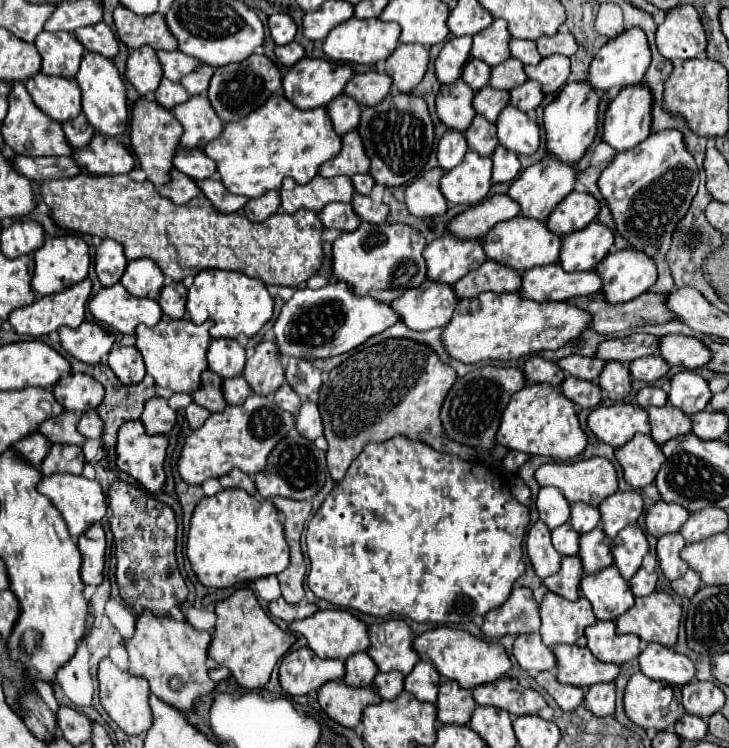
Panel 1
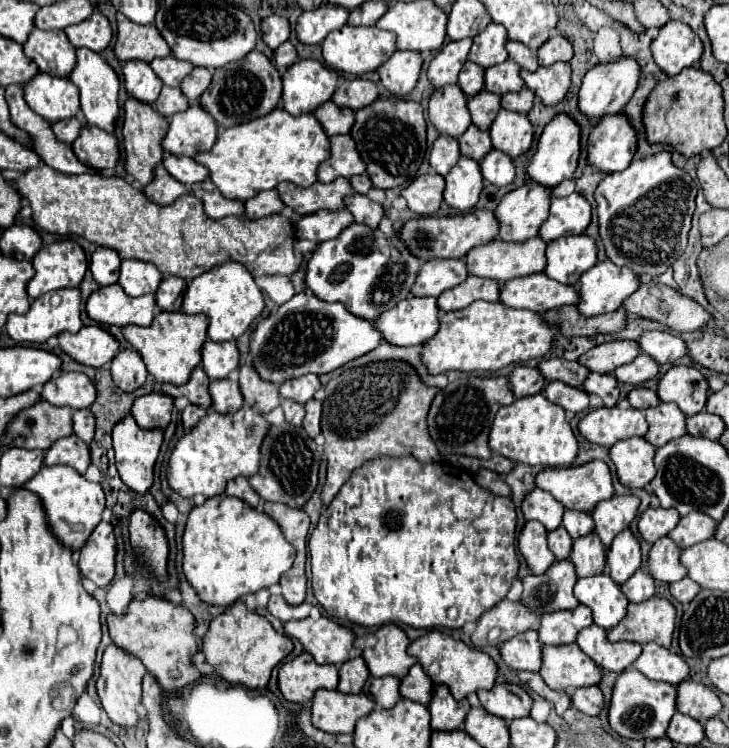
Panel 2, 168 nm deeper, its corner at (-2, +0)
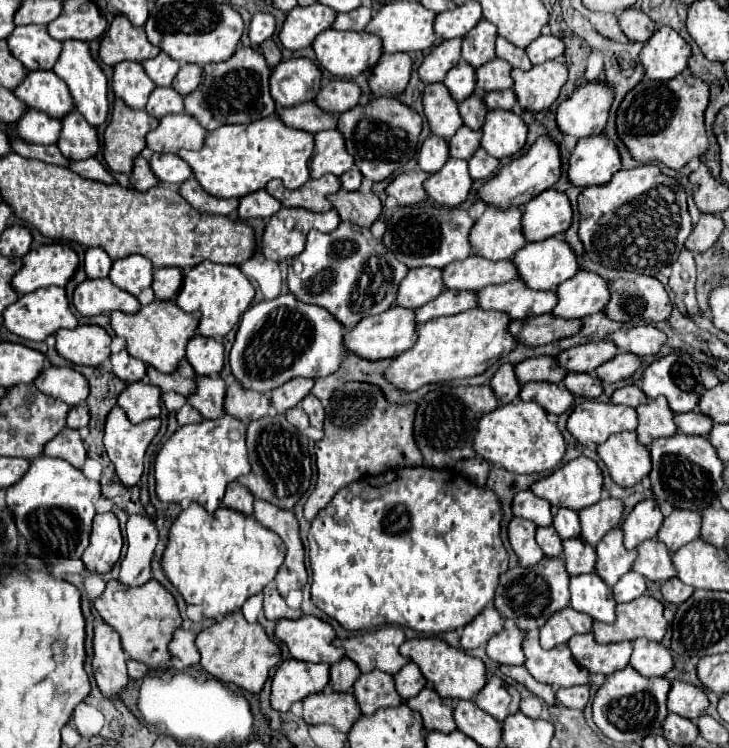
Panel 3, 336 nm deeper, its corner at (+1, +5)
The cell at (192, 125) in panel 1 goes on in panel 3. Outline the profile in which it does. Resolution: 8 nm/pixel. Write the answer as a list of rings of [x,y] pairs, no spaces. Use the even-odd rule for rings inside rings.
[[[187,113],[163,117],[159,127],[147,135],[147,149],[155,153],[177,153],[179,149],[201,149],[205,129]]]

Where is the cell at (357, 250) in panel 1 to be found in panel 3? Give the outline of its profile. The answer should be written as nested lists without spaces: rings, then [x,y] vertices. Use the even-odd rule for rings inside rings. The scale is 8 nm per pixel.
[[[343,221],[331,233],[321,233],[321,231],[313,229],[307,235],[305,251],[301,255],[293,257],[293,261],[289,265],[287,287],[289,287],[289,293],[293,293],[297,301],[303,301],[309,305],[319,305],[319,307],[327,309],[345,329],[353,329],[363,317],[379,315],[393,305],[393,297],[397,295],[397,285],[401,283],[401,279],[407,273],[409,273],[409,269],[405,269],[405,265],[401,265],[393,257],[393,253],[389,253],[389,249],[385,249],[385,245],[381,241],[375,241],[375,237],[371,235],[369,229],[357,229],[357,225],[353,225],[351,221]]]

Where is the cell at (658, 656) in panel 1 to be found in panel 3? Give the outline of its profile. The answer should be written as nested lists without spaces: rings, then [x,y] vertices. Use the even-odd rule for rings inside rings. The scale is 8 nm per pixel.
[[[639,637],[633,641],[633,655],[629,665],[645,677],[663,677],[673,667],[671,651],[661,643]]]

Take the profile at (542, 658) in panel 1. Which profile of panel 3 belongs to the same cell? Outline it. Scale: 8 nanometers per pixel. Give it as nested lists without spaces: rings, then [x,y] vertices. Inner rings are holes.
[[[505,625],[501,633],[489,639],[487,655],[491,661],[503,665],[523,665],[525,655],[521,653],[521,641],[523,641],[523,633],[517,629],[517,625]]]

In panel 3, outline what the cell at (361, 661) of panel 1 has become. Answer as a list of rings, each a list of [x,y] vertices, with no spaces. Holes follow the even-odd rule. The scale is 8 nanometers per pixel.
[[[343,657],[339,663],[331,665],[329,685],[331,685],[333,691],[349,693],[351,687],[353,687],[353,681],[357,681],[359,675],[361,675],[361,671],[357,669],[357,665],[353,665],[353,661],[349,661],[347,657]]]

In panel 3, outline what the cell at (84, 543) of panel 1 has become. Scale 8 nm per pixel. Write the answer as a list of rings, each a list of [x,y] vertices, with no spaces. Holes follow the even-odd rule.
[[[97,513],[91,531],[91,543],[83,553],[83,563],[93,573],[109,573],[121,553],[121,529],[113,513]]]

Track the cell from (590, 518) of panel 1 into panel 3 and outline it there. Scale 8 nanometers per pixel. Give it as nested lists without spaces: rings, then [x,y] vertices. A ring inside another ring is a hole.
[[[557,509],[553,517],[553,527],[561,539],[573,539],[573,537],[579,537],[581,533],[579,517],[571,509]]]

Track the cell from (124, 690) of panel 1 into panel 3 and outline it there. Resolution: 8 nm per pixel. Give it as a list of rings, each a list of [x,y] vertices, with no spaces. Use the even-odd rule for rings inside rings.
[[[107,623],[95,625],[93,637],[93,677],[103,695],[113,695],[127,687],[127,655],[121,649],[117,631]]]

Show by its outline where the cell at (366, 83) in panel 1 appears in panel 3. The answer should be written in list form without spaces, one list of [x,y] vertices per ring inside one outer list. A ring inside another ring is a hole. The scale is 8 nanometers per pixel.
[[[335,79],[329,81],[325,87],[321,87],[313,103],[325,113],[341,115],[343,111],[353,109],[359,103],[359,97],[361,97],[361,89],[353,81]]]

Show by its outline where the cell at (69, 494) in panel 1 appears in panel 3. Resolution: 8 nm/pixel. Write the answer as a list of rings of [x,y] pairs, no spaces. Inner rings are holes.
[[[41,455],[29,463],[21,481],[7,489],[7,507],[15,517],[29,555],[47,565],[55,565],[65,559],[79,559],[87,549],[95,517],[95,501],[99,497],[101,491],[97,481],[87,479],[67,461]]]

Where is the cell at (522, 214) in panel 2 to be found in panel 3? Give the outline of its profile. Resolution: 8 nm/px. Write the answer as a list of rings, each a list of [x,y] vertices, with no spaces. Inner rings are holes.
[[[485,209],[471,229],[469,243],[471,255],[489,261],[513,257],[513,253],[527,243],[521,233],[521,211],[507,209],[505,213],[493,213],[493,209]]]

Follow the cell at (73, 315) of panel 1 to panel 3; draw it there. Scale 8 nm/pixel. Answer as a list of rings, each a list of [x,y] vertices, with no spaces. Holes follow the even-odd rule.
[[[41,287],[29,295],[21,295],[17,303],[9,305],[9,309],[3,313],[5,327],[29,341],[45,341],[49,335],[53,335],[59,329],[73,329],[77,327],[77,319],[69,309],[69,301],[65,295],[65,289],[61,287]]]

